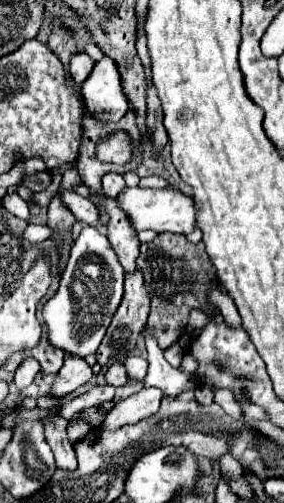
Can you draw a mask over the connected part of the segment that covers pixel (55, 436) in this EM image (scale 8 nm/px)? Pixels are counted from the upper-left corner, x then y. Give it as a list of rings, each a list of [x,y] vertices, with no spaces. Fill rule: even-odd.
[[[54,417],[44,426],[44,435],[53,452],[56,467],[73,470],[77,468],[77,460],[68,438],[67,425],[68,421]]]

